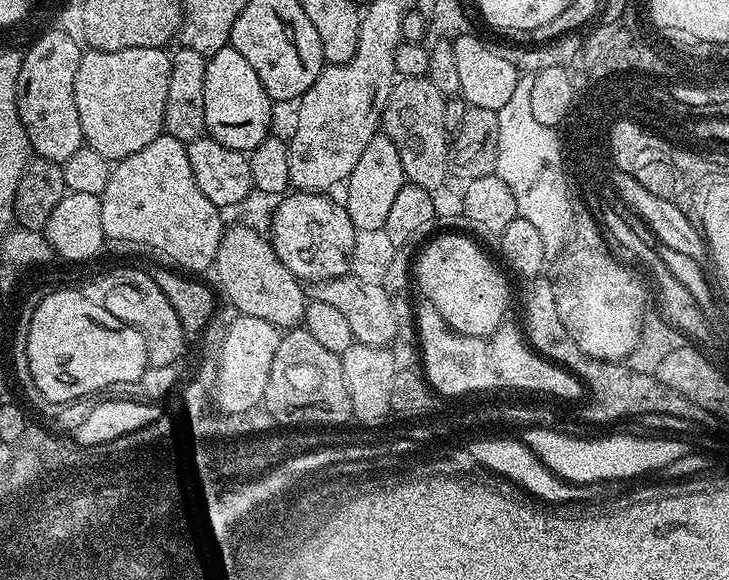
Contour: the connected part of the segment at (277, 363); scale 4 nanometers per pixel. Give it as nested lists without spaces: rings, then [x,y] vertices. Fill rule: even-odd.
[[[303,326],[283,333],[270,366],[262,404],[280,426],[344,426],[353,419],[352,402],[345,391],[335,352],[326,350]]]

